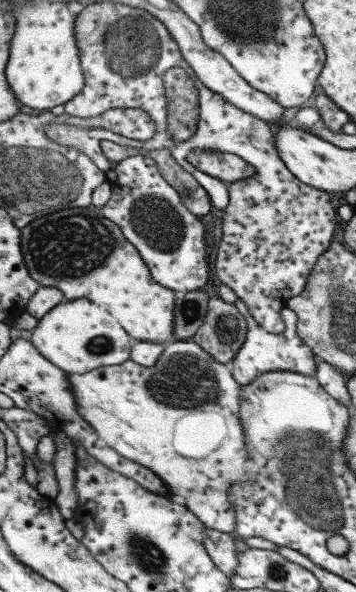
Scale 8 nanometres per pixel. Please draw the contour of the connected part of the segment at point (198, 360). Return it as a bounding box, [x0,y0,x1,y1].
[68,338,248,532]

